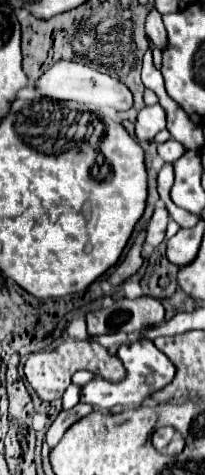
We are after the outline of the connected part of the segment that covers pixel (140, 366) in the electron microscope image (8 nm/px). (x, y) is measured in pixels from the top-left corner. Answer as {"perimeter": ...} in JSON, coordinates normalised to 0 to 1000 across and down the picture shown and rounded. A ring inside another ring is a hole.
{"perimeter":[[[663,718],[644,726],[595,726],[576,735],[576,756],[605,760],[605,777],[615,777],[615,794],[595,802],[507,802],[488,794],[459,794],[439,806],[420,806],[400,815],[390,827],[390,844],[400,848],[439,848],[449,857],[488,857],[488,861],[537,861],[556,853],[644,853],[673,857],[693,853],[712,840],[732,840],[741,827],[800,819],[820,806],[839,806],[849,789],[859,789],[859,773],[839,768],[839,760],[751,731],[741,718]]]}

